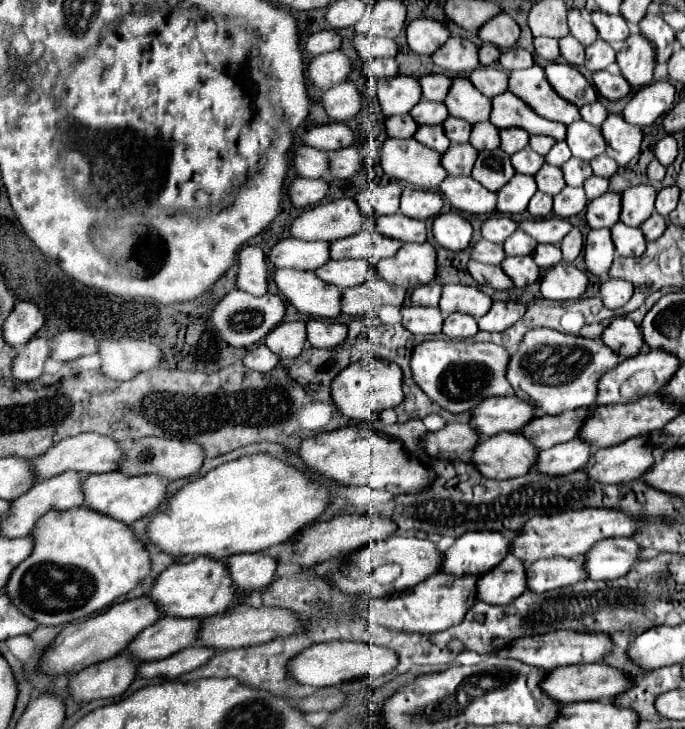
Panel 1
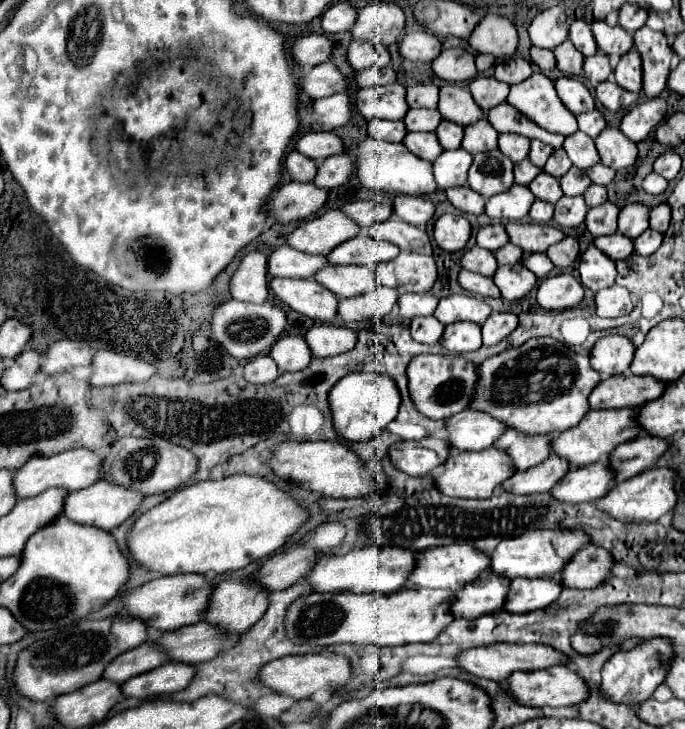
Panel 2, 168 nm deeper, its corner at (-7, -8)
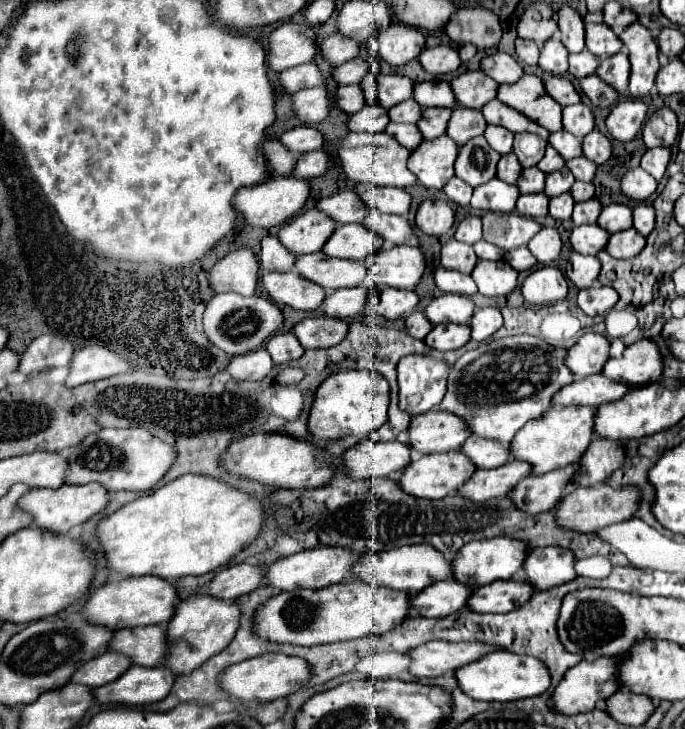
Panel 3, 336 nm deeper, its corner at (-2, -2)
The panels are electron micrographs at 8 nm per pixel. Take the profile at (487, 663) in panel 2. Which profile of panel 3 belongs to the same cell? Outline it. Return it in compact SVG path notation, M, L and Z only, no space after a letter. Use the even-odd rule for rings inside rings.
M426 642L408 650L408 672L418 678L450 674L456 668L494 652L496 646L484 642Z

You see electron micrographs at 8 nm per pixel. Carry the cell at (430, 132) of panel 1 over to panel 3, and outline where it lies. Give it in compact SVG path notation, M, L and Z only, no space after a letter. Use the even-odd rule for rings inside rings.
M390 122L386 126L386 134L390 134L394 140L398 140L408 150L414 150L422 142L422 134L418 132L416 126L406 126L406 124L394 124L394 122Z

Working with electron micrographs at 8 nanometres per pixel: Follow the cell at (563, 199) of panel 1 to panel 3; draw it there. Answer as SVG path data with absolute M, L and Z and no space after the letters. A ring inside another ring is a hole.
M568 192L550 198L550 216L554 220L570 220L572 208L574 208L574 200Z

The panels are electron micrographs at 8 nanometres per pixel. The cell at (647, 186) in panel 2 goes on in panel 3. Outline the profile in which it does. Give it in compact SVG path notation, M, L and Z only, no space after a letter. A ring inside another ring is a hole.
M634 168L634 170L628 170L622 180L620 180L620 190L626 198L630 200L646 200L650 194L656 192L656 180L646 174L642 168Z

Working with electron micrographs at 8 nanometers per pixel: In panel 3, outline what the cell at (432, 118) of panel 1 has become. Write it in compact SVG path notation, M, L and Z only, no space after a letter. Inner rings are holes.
M408 98L406 102L400 102L398 106L392 106L388 110L388 116L392 122L406 122L406 124L416 124L420 114L422 114L422 108L418 106L418 102L414 102L414 98Z

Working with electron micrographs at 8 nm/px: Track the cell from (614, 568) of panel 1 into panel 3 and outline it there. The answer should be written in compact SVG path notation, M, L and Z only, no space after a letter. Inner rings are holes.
M558 546L532 548L522 564L526 580L534 590L546 590L570 582L574 572L574 554Z

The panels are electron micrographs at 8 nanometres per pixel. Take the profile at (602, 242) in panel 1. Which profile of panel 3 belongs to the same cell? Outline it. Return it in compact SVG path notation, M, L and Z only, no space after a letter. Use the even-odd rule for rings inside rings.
M572 254L566 266L568 280L578 288L590 288L600 274L600 262L596 256L584 256L584 254Z

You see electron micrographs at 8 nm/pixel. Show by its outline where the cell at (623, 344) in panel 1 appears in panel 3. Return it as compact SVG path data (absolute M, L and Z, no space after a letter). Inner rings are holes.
M586 332L568 350L564 362L576 378L586 378L586 376L592 376L592 374L600 374L604 362L610 358L608 348L610 348L610 344L602 334Z

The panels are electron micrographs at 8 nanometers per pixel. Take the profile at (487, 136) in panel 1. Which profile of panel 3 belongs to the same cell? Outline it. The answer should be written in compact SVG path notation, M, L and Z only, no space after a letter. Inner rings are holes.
M456 106L454 112L452 112L452 118L448 122L448 128L446 128L446 134L458 144L466 144L470 138L476 138L476 136L482 136L484 130L486 130L486 120L482 116L480 110L470 110L470 108L462 108L462 106Z

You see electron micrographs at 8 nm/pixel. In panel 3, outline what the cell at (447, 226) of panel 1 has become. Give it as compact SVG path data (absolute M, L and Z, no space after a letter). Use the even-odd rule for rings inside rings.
M424 200L416 210L416 226L430 236L446 234L454 224L454 212L446 200Z

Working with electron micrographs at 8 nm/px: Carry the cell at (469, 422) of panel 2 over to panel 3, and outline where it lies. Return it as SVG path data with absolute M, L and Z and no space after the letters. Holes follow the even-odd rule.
M426 412L414 416L408 426L408 446L420 454L458 450L470 436L462 418L448 412Z

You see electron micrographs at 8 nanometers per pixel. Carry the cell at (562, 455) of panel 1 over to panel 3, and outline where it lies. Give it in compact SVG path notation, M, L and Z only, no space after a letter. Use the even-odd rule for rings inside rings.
M510 460L504 466L490 468L490 470L476 470L458 490L460 498L470 498L470 502L486 502L490 498L506 496L524 476L528 476L528 464L522 460Z

